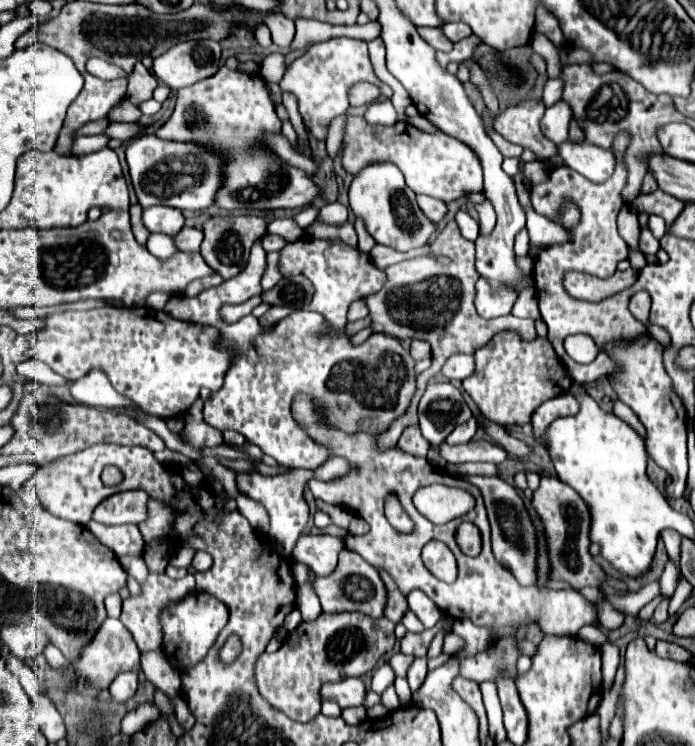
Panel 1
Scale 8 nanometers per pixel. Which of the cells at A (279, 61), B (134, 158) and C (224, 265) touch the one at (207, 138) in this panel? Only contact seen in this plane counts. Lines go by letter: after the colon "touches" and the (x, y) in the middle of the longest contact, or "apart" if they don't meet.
A: touches (262, 77)
B: touches (204, 147)
C: touches (237, 211)

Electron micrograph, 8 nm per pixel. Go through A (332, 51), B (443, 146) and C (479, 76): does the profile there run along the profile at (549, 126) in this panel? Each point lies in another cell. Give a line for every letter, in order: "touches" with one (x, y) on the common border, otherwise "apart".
A: apart
B: apart
C: apart

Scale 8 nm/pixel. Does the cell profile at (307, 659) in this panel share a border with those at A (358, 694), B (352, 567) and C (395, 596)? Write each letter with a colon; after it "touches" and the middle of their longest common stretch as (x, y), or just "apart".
A: touches (333, 681)
B: touches (353, 611)
C: touches (389, 619)

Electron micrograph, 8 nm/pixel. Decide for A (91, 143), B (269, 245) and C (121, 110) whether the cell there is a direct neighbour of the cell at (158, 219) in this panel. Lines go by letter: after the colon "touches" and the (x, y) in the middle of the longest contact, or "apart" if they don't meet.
A: apart
B: apart
C: apart

